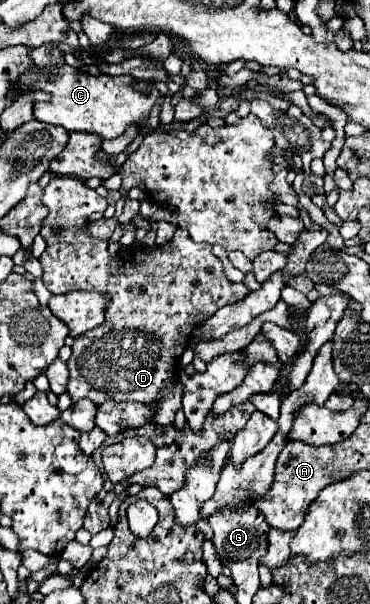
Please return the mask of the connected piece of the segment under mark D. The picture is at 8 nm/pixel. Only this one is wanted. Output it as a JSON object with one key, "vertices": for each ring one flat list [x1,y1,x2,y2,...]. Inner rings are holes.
{"vertices":[[51,179,51,183,45,187,41,201,49,207,49,215,41,227,41,237,47,241,47,249,39,257,43,265,45,287,55,295,75,289,95,289,109,294,112,299,103,323,83,333,73,343,73,355,67,361,67,393,71,395,73,403,79,399,89,399,97,405,105,401,137,401,143,405,153,405,157,401,157,395,175,383,175,363,189,347,191,333,217,309,243,299,249,293,249,289,243,283,229,283,223,273,221,261,211,251,211,245,193,243,189,233,181,227,177,229,173,241,165,243,163,247,137,245,121,249,117,255,109,255,107,241,95,239,87,231,87,221,91,213,104,212,108,207,107,199,97,195,95,189,89,189,81,179],[55,227,61,227,63,231,59,235,53,235]]}

